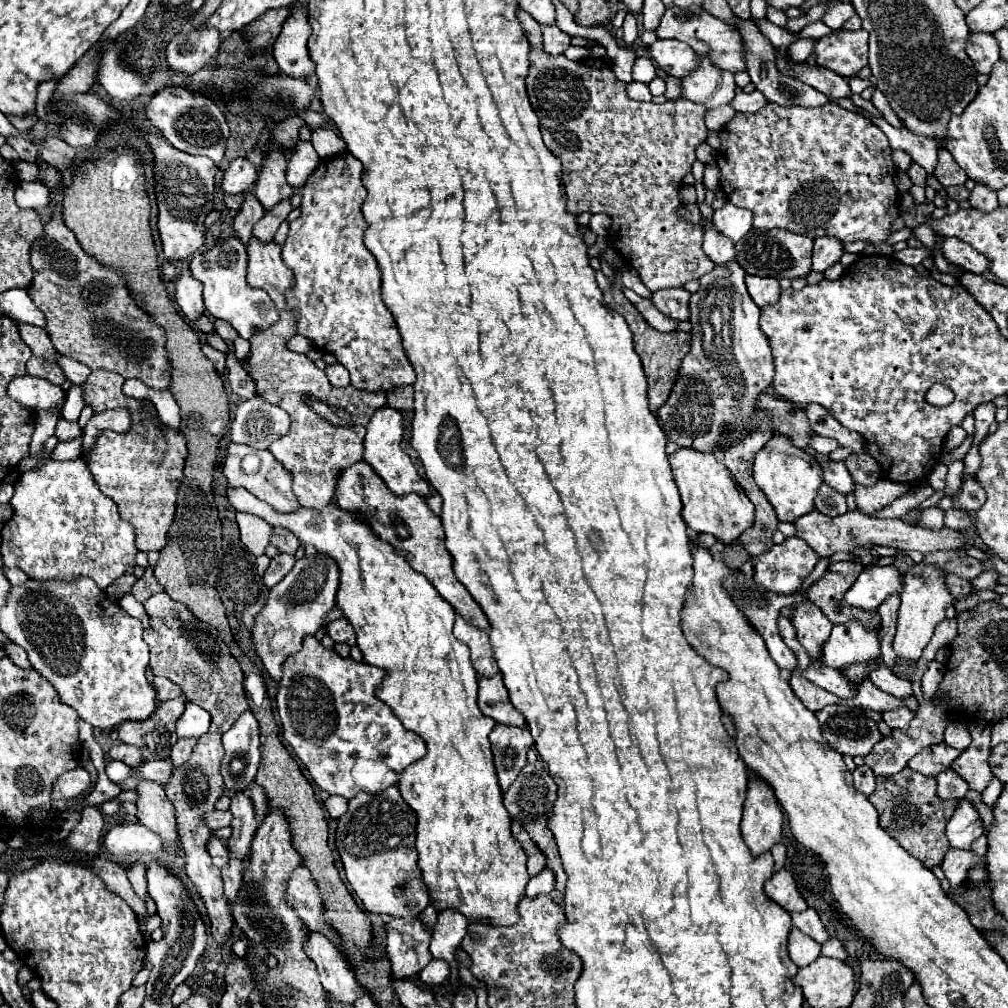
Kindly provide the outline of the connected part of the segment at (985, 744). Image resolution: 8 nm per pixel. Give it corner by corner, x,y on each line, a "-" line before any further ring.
979,721
979,723
971,725
969,731
971,731
973,741
971,741
969,749
965,749
951,763
951,769
955,773
959,773
973,791
981,793
993,779
993,773
987,763
987,757
991,751
991,725

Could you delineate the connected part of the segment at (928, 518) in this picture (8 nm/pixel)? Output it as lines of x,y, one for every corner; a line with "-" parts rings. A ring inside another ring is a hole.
939,507
923,509
923,511
921,511
921,517
919,517
919,525
921,525
921,527
929,527
929,529
943,527
943,511
941,511

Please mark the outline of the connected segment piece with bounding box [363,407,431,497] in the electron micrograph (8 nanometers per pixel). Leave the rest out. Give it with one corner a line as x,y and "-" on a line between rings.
381,407
373,413
371,421
367,423
367,435
363,443
363,459
379,473
379,477
385,481
385,485
395,493
395,495
407,495
407,493
417,493
421,497
431,493
431,487
427,481
419,477
415,471
413,461
409,455
401,449
399,439
403,439
403,417
397,409
391,407

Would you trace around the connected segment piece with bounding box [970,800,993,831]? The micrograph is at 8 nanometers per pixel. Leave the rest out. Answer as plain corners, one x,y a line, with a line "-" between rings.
970,800
970,802
974,805
974,807
977,809
984,829
987,831
987,829
991,826
991,823
993,823
993,811
991,808
987,807
982,801
980,800

